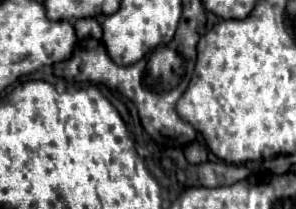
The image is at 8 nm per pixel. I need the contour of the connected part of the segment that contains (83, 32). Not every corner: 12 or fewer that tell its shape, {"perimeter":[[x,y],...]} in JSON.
{"perimeter":[[95,18],[73,24],[79,40],[101,38],[101,26]]}

